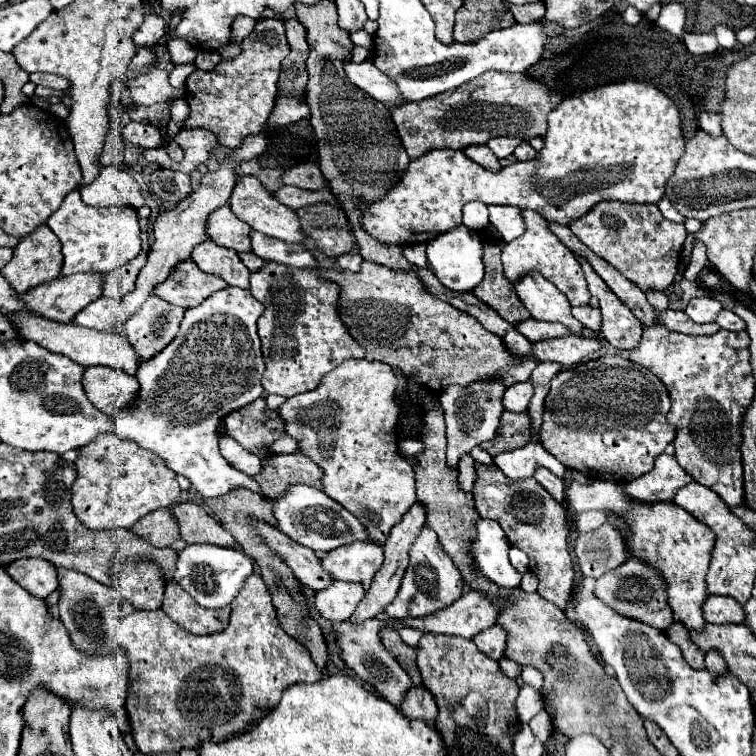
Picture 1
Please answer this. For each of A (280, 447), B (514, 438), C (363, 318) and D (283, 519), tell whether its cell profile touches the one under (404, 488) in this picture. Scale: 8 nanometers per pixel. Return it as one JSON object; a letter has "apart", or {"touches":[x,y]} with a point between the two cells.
{"A":{"touches":[295,439]},"B":"apart","C":{"touches":[379,361]},"D":{"touches":[351,513]}}

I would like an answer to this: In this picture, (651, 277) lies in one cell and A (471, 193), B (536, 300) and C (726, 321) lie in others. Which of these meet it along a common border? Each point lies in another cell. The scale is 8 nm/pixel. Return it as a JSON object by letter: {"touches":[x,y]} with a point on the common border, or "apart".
{"A":{"touches":[610,200]},"B":"apart","C":"apart"}

